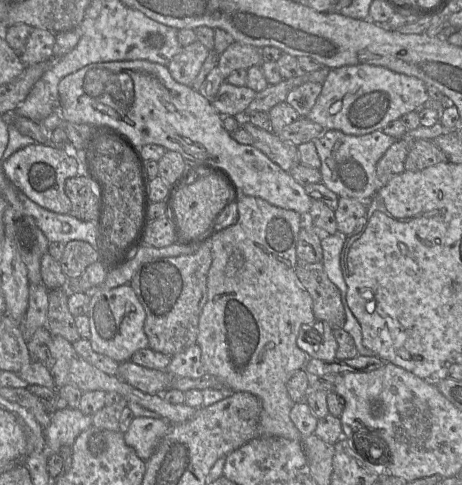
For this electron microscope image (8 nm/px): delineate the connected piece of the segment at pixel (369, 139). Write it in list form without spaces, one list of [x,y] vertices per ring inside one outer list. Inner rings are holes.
[[[325,130],[321,136],[312,140],[321,161],[321,183],[339,197],[368,202],[382,186],[376,175],[376,164],[395,140],[381,130],[364,135],[348,135],[338,130]]]

